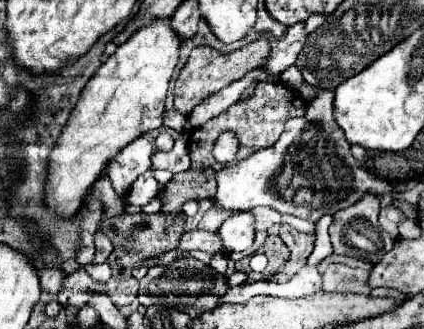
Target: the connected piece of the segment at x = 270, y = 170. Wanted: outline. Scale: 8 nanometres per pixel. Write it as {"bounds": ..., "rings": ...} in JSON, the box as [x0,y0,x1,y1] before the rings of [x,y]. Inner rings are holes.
{"bounds":[214,89,396,223],"rings":[[[322,89],[318,95],[308,103],[304,117],[288,119],[284,133],[280,139],[266,149],[254,151],[248,159],[232,163],[216,173],[218,191],[214,197],[214,205],[220,209],[240,209],[248,211],[254,207],[270,207],[280,213],[290,213],[300,219],[316,223],[322,215],[334,215],[340,209],[352,207],[360,199],[364,199],[368,193],[372,195],[396,195],[394,183],[386,181],[382,177],[370,175],[350,153],[350,143],[344,137],[344,131],[338,127],[334,117],[334,91]]]}

